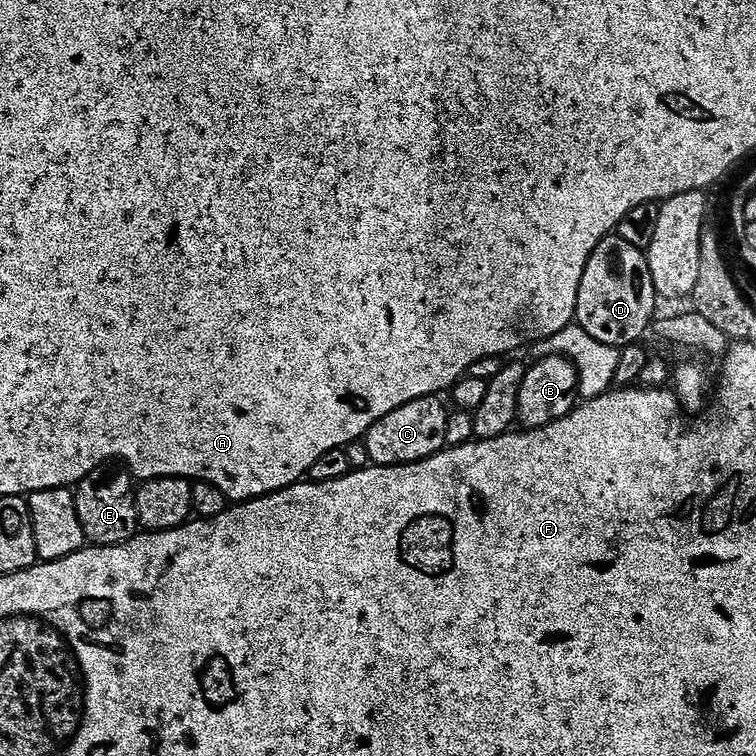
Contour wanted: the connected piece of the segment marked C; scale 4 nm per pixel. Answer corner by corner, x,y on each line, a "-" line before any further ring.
439,395
424,396
420,400
411,400
408,404
398,406
390,414
383,416
381,420
372,425
362,443
367,459
376,466
391,466
394,464
415,464
418,460
425,460
427,456
433,456
435,452
445,447
448,439
449,409
444,409

